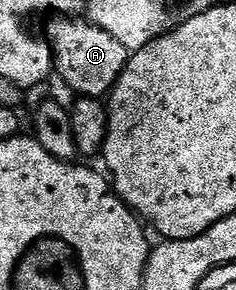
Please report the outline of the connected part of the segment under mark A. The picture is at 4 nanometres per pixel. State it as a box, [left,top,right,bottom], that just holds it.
[43,16,131,99]

